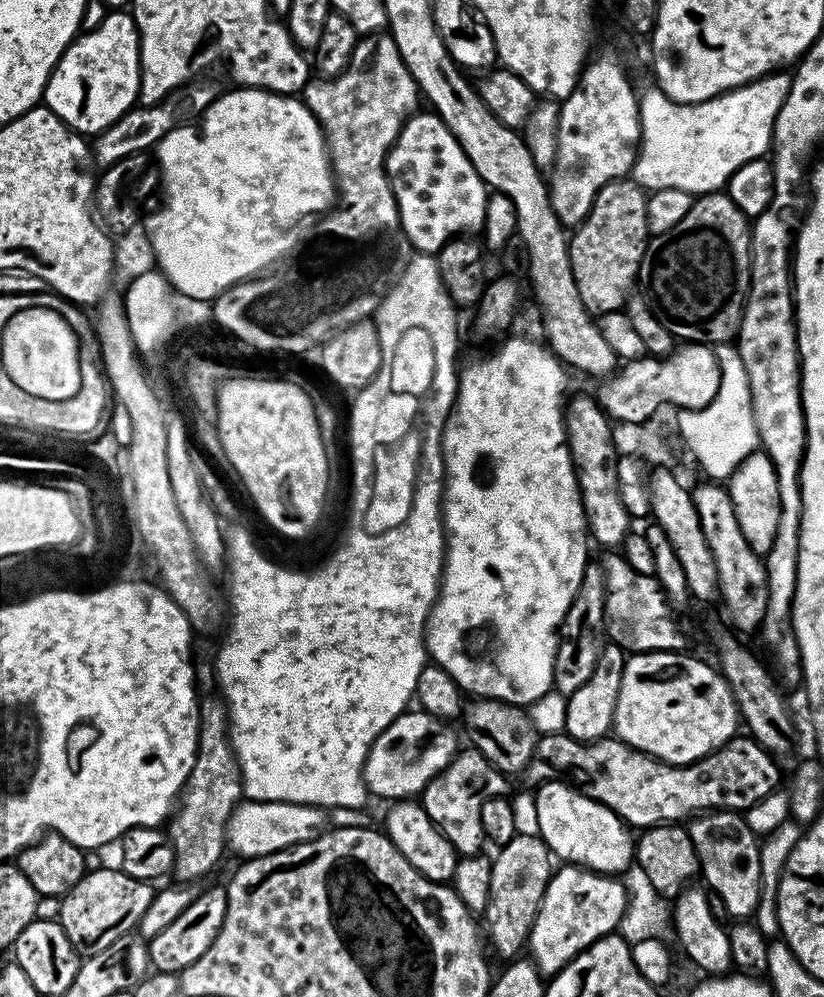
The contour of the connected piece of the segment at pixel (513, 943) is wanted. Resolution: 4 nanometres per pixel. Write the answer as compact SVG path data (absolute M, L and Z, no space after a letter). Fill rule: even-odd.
M519 833L510 843L503 845L497 852L497 856L491 861L489 901L491 909L494 908L494 916L490 922L492 942L497 954L512 960L517 957L518 944L524 936L530 933L532 924L536 918L536 912L544 896L544 880L541 876L532 872L532 866L542 852L541 841L532 833Z

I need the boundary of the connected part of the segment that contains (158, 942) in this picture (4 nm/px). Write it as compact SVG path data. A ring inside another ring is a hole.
M223 887L208 888L204 893L197 895L193 899L190 906L186 906L186 910L182 910L182 914L178 914L178 918L174 918L174 922L170 922L170 926L166 926L166 930L154 934L154 938L148 941L148 953L152 959L152 968L156 972L171 972L173 974L187 973L189 969L200 963L211 953L213 944L217 943L220 931L224 925L226 918L226 910L228 909L228 893Z

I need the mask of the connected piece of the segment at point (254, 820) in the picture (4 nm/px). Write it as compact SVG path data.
M248 800L236 805L224 830L226 848L234 855L244 858L268 856L272 852L283 852L297 844L317 840L324 835L325 809L311 804L270 802L269 800Z

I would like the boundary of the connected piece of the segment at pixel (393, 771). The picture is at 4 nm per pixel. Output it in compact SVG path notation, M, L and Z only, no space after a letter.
M423 719L395 720L382 730L382 734L378 734L364 763L364 786L371 795L373 792L387 802L419 797L424 787L457 755L455 734L440 732L439 719Z

